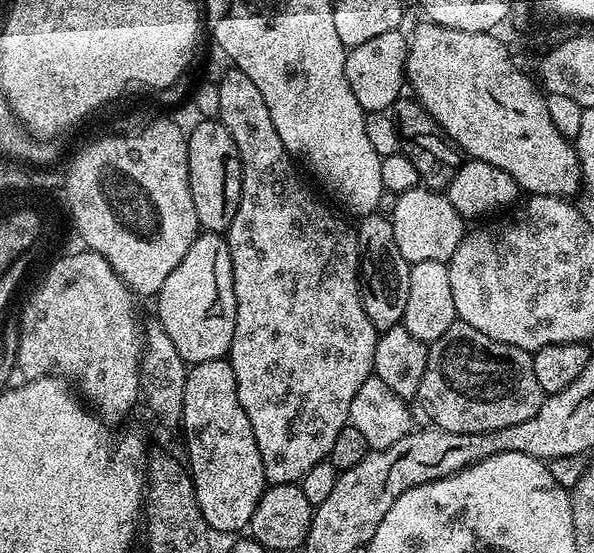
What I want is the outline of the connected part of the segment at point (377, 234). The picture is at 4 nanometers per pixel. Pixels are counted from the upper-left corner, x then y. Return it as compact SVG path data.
M380 214L360 217L355 231L357 248L361 252L359 279L363 310L367 314L367 318L371 318L371 326L375 326L378 333L383 333L403 321L403 310L407 310L407 289L411 282L410 263L399 252L390 217Z

